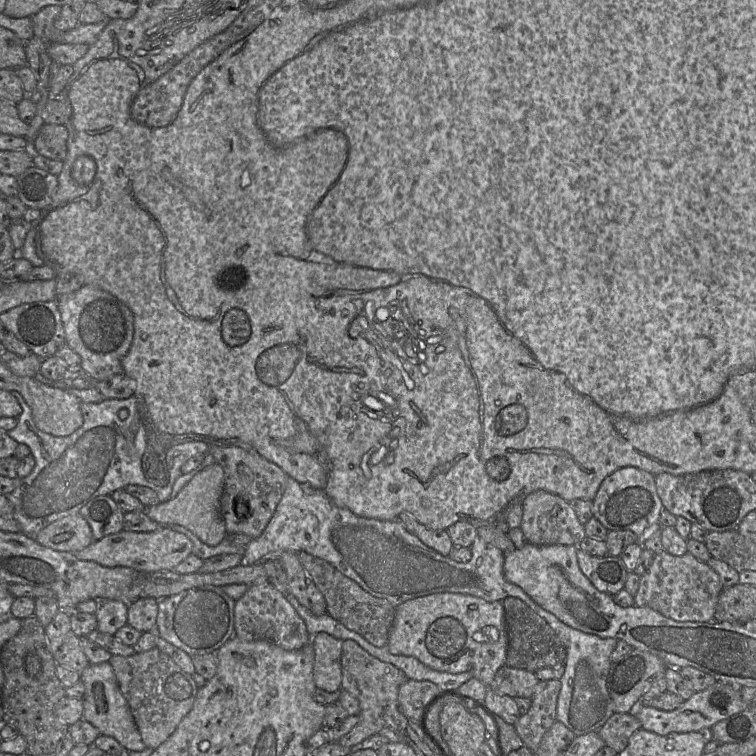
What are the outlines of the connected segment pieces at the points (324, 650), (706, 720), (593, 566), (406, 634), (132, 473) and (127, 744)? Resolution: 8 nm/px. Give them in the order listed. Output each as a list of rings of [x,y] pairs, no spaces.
[[[318,633],[311,637],[314,650],[313,678],[315,686],[326,692],[341,689],[342,670],[341,653],[343,641],[327,633]]]
[[[716,683],[702,692],[695,692],[689,700],[673,711],[663,711],[639,704],[633,714],[640,721],[642,729],[659,735],[687,732],[707,733],[719,721],[736,715],[749,706],[743,701],[738,688]]]
[[[579,548],[577,558],[581,571],[599,591],[614,596],[625,588],[629,571],[620,556],[596,557]]]
[[[437,593],[408,600],[395,607],[386,646],[391,654],[414,657],[432,670],[452,674],[472,673],[474,678],[489,686],[497,671],[506,665],[508,637],[503,602],[487,602],[461,593]]]
[[[41,374],[39,378],[51,386],[69,391],[81,401],[100,403],[82,403],[82,426],[68,436],[54,436],[38,429],[33,421],[31,408],[20,393],[12,391],[22,408],[22,413],[17,418],[17,426],[7,433],[19,444],[25,444],[30,448],[31,455],[35,459],[35,466],[27,477],[16,478],[16,488],[5,496],[13,506],[12,517],[19,522],[23,534],[29,537],[34,538],[42,529],[63,517],[79,513],[83,506],[92,502],[96,497],[111,495],[116,490],[123,489],[128,485],[141,485],[152,488],[157,493],[160,502],[166,502],[171,499],[175,481],[183,474],[181,468],[184,463],[197,454],[207,454],[209,452],[210,446],[203,441],[173,445],[166,451],[165,465],[160,462],[160,467],[164,467],[165,474],[168,474],[168,483],[165,486],[154,484],[147,480],[147,471],[145,477],[142,469],[142,458],[147,448],[147,434],[140,417],[138,400],[135,395],[127,399],[106,399],[95,386],[78,389],[68,385],[63,379],[53,381]]]
[[[109,662],[90,664],[80,673],[85,685],[83,719],[96,727],[101,735],[117,740],[128,751],[146,748],[134,721],[128,702],[120,691],[114,670]]]

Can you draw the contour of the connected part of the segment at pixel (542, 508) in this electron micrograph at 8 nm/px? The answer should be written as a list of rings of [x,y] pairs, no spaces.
[[[537,490],[527,495],[521,502],[523,515],[520,529],[524,534],[527,543],[534,545],[576,545],[586,537],[584,525],[578,520],[578,517],[572,506],[558,495]]]

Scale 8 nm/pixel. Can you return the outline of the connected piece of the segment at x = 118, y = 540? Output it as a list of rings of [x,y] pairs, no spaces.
[[[169,526],[153,532],[121,532],[107,535],[98,541],[77,551],[77,558],[94,561],[106,567],[129,567],[139,574],[148,574],[158,571],[171,571],[192,554],[193,544],[184,534]]]

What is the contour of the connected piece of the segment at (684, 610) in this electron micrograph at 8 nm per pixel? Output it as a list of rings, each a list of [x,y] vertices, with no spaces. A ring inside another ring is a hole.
[[[663,550],[655,554],[648,570],[640,577],[635,605],[649,607],[678,622],[711,622],[723,591],[719,576],[689,552],[674,556]]]

